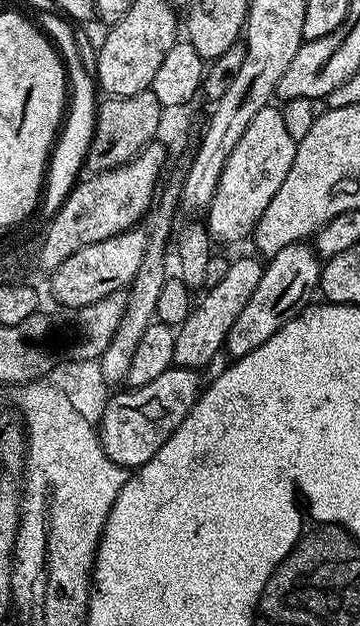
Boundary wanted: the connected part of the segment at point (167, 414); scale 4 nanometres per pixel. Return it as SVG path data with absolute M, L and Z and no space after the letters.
M173 365L168 368L166 373L162 373L162 377L154 377L154 381L150 381L150 385L124 389L121 395L113 394L105 404L104 412L98 422L100 444L110 459L125 469L135 469L141 467L146 461L150 461L154 457L154 453L158 453L158 449L162 449L162 445L171 437L174 429L178 429L178 425L182 425L189 409L196 404L196 399L202 390L202 382L200 383L200 379L196 375L199 374L193 368Z

